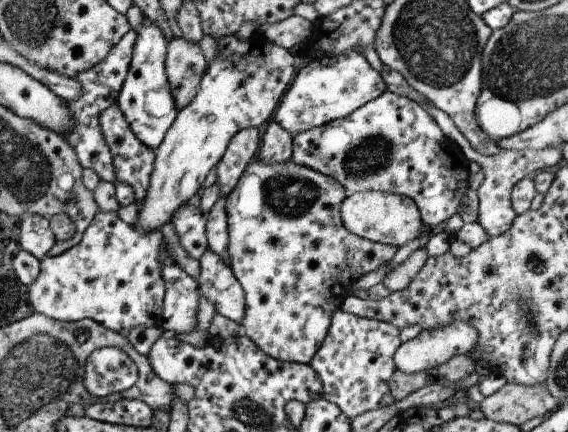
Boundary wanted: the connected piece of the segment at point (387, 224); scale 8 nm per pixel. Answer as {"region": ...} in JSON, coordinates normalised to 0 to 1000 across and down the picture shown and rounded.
{"region":[[[662,440],[616,447],[599,472],[597,500],[616,539],[695,574],[736,546],[745,519],[732,472],[720,456]]]}

